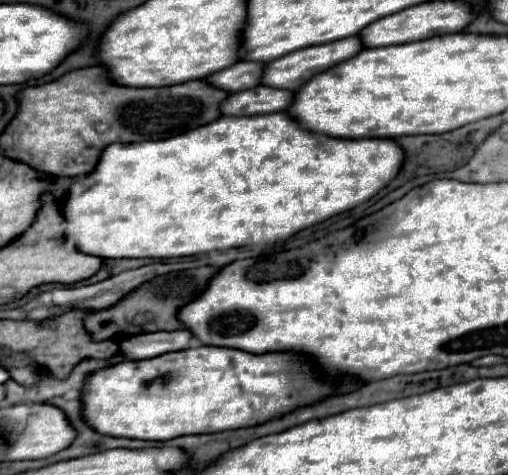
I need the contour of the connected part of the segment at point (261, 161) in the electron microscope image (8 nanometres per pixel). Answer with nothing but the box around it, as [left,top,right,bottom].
[62,112,404,258]

